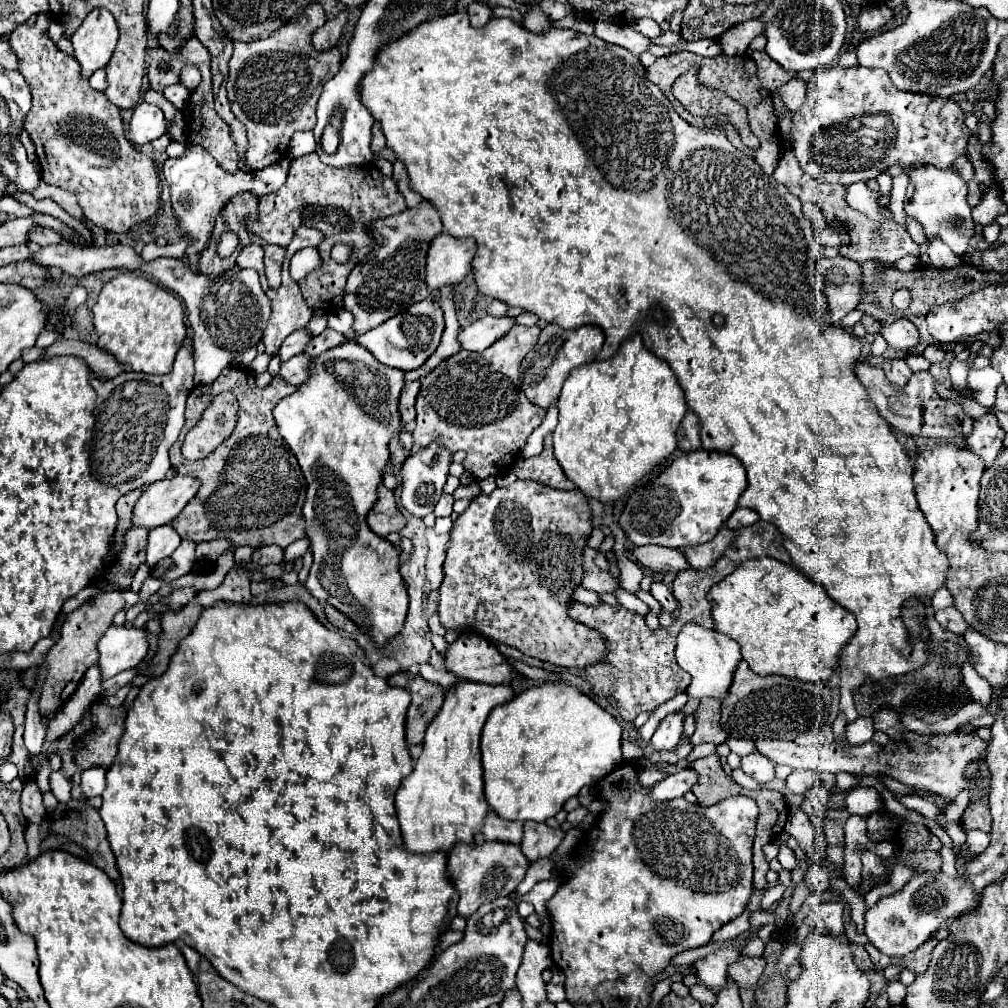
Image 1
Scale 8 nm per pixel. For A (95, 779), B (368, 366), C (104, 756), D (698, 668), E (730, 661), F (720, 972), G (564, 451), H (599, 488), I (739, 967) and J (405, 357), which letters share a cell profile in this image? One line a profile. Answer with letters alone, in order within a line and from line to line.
A
B
C
D E
F
G H
I
J

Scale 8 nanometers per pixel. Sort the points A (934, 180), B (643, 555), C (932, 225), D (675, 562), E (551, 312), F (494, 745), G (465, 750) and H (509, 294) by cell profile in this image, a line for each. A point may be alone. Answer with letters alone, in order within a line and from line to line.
A C
B D
E H
F
G

